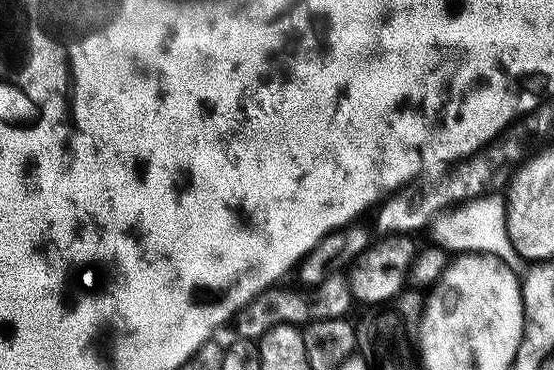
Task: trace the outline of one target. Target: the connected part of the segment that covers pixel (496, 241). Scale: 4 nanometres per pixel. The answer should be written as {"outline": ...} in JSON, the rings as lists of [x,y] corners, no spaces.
{"outline":[[[488,195],[479,197],[476,201],[467,201],[464,205],[457,205],[440,213],[429,226],[434,244],[439,248],[450,251],[452,254],[460,253],[488,253],[501,263],[505,263],[517,274],[522,274],[525,269],[523,256],[513,247],[507,230],[507,203],[502,196]]]}

